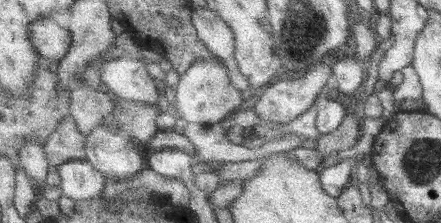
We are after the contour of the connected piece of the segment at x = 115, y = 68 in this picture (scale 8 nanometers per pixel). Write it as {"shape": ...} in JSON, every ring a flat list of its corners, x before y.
{"shape":[[124,56,104,61,104,83,115,97,156,104,160,99,154,77,140,56]]}

